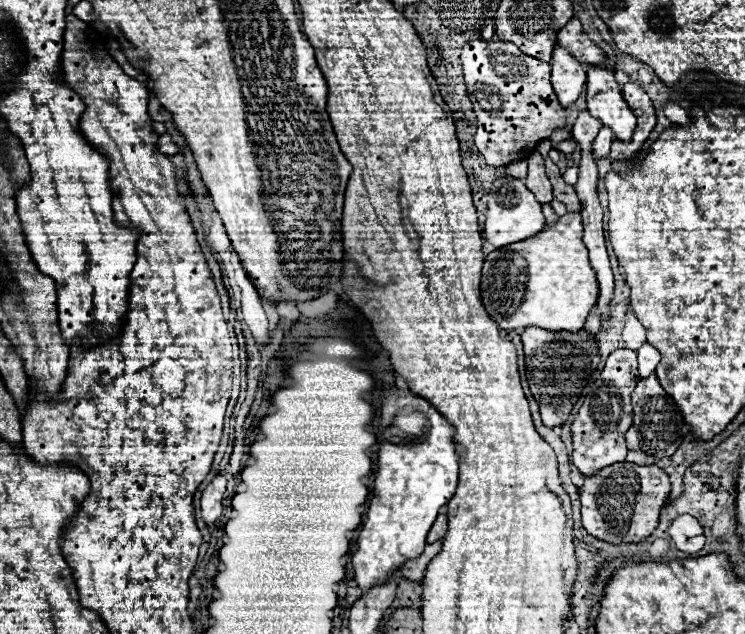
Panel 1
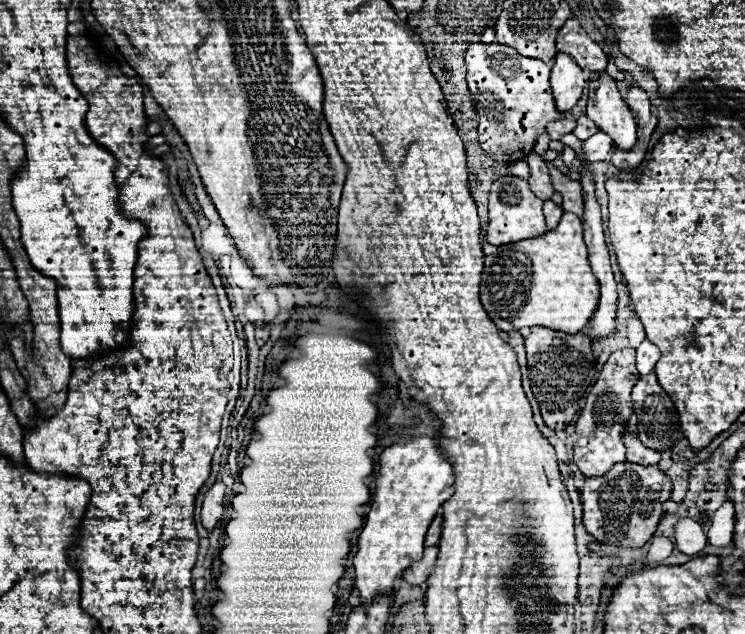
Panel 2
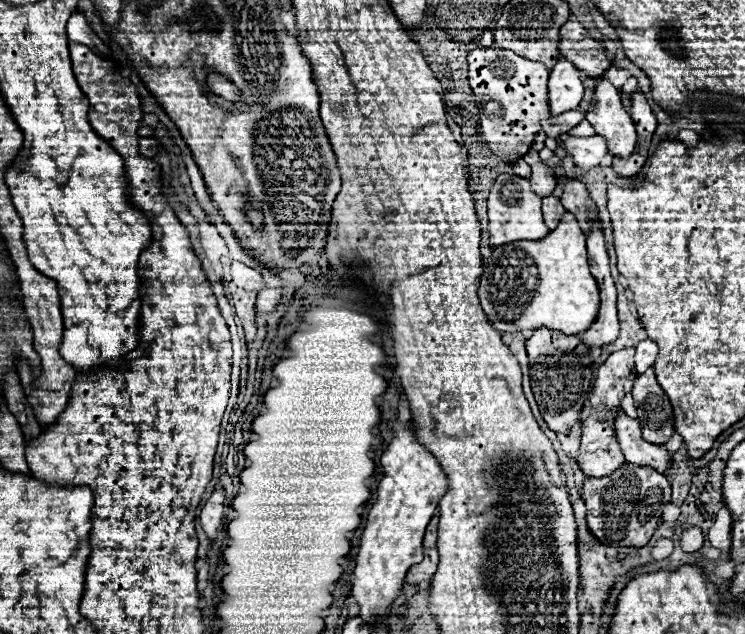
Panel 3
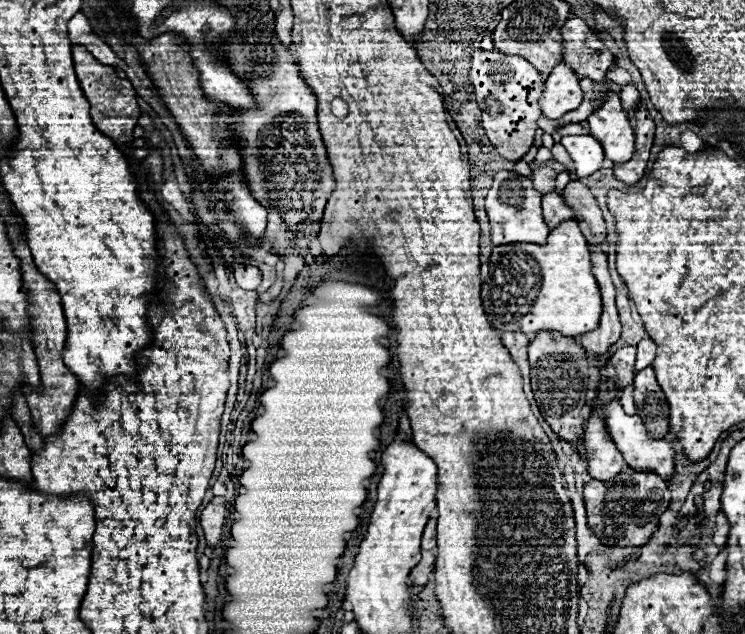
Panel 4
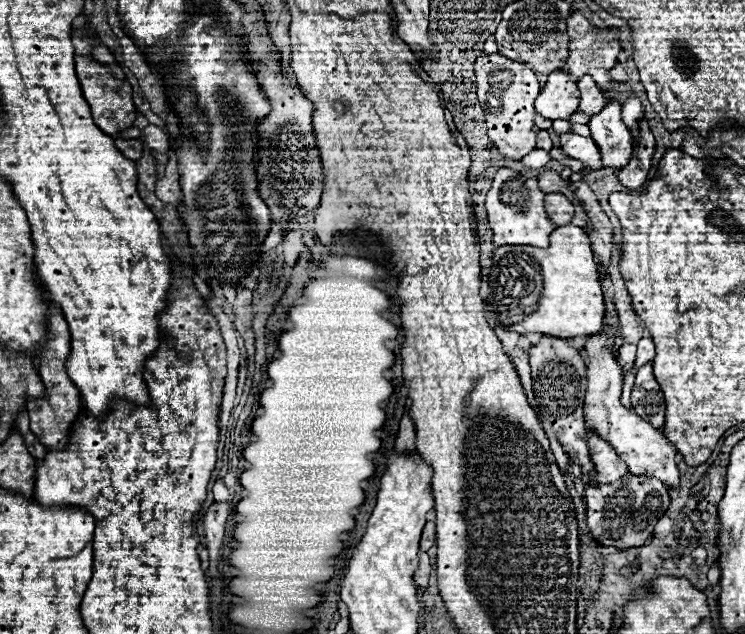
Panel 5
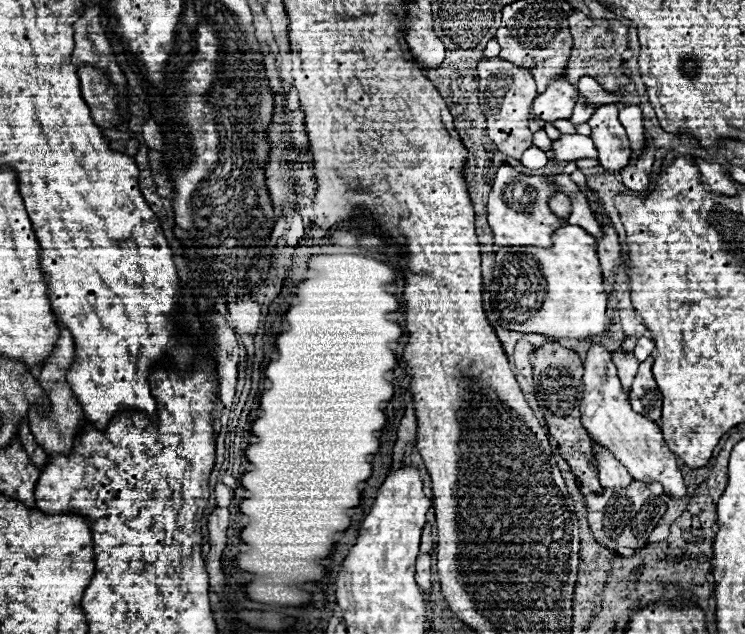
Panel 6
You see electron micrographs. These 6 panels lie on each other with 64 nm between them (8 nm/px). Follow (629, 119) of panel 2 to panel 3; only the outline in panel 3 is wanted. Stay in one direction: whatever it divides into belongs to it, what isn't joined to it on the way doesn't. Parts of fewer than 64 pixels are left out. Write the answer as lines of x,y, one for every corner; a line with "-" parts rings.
602,78
596,84
594,100
586,112
586,120
594,126
598,136
606,138
608,152
618,158
628,158
636,146
636,128
630,114
624,110
620,92

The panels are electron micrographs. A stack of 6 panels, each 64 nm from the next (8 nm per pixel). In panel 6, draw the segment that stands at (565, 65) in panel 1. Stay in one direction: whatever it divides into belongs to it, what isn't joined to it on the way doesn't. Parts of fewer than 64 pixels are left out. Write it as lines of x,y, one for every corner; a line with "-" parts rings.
562,76
560,80
550,82
550,86
546,88
544,94
536,96
536,100
532,104
534,116
548,124
554,124
556,120
568,120
572,116
576,98
578,98
576,86
570,84
568,80
564,80
564,76

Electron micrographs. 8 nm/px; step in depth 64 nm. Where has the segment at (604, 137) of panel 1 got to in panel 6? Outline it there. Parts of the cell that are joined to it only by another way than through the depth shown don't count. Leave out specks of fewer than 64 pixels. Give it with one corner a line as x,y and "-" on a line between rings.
562,134
560,140
552,142
554,160
558,162
572,162
580,158
596,158
596,148
590,136
582,134

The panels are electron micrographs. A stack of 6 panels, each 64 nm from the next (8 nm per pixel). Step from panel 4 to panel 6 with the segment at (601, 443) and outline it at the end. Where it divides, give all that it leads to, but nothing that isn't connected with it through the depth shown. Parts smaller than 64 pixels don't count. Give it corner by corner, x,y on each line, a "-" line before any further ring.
594,444
594,454
598,460
602,488
628,488
628,484
632,482
628,470
608,450
604,450
598,444

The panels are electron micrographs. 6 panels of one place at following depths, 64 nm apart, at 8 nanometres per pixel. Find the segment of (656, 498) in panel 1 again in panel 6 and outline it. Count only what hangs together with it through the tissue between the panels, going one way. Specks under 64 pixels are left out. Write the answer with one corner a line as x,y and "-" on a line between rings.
632,480
632,484
628,488
604,490
600,496
588,494
586,506
588,506
590,530
596,538
596,542
610,550
644,548
650,532
656,528
658,520
666,512
666,502
668,502
668,496
662,492
660,484
656,484
656,482
644,484
638,480

